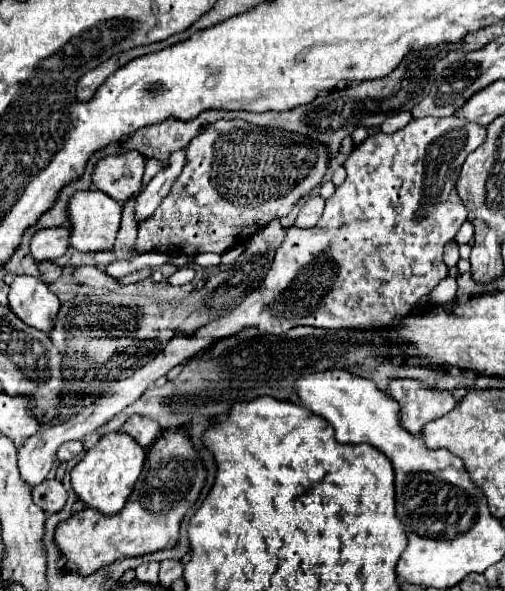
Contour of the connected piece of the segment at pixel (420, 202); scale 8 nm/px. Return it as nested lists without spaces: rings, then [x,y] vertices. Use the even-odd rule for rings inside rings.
[[[421,117],[411,119],[405,129],[393,135],[385,135],[379,131],[377,135],[367,137],[363,143],[355,145],[343,165],[347,169],[347,179],[337,187],[335,195],[327,199],[321,219],[311,229],[287,229],[287,235],[279,245],[263,283],[253,293],[249,293],[241,305],[237,305],[227,315],[211,321],[209,325],[201,327],[195,335],[189,337],[177,333],[153,361],[137,369],[131,377],[117,381],[101,397],[97,397],[95,403],[83,409],[83,413],[73,415],[71,421],[63,421],[63,425],[59,427],[41,429],[33,437],[29,437],[17,449],[23,483],[27,483],[31,489],[39,485],[43,479],[47,479],[47,473],[57,459],[55,451],[61,443],[71,439],[83,439],[85,435],[95,433],[113,415],[117,415],[137,397],[141,397],[143,391],[151,389],[161,375],[167,375],[173,367],[197,355],[201,349],[205,349],[217,339],[229,337],[251,325],[259,327],[263,333],[275,335],[281,335],[297,325],[311,325],[323,329],[369,329],[391,325],[399,321],[399,317],[403,319],[407,313],[411,313],[415,301],[427,297],[433,287],[437,287],[449,275],[449,267],[443,263],[443,247],[457,235],[459,227],[467,221],[467,209],[457,193],[455,181],[465,157],[479,145],[483,145],[485,133],[485,125],[477,125],[475,121],[459,117]]]

